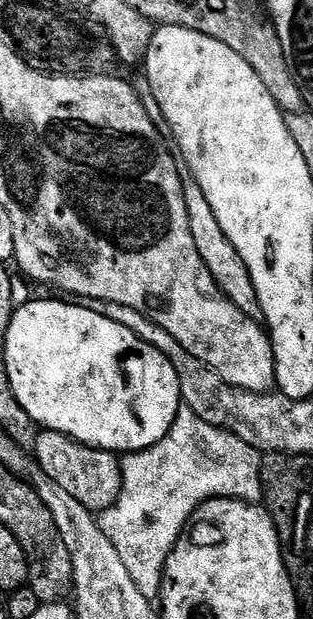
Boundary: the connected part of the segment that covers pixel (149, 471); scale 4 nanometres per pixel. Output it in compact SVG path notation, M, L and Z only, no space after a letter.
M185 407L173 417L171 431L163 434L161 441L141 449L138 453L113 453L109 461L113 489L105 501L93 499L86 504L89 517L102 536L108 538L113 549L122 555L131 579L145 597L156 598L161 589L165 558L173 544L186 532L191 518L199 506L212 497L236 497L239 501L257 503L262 500L261 457L243 439L218 425L207 423L192 409Z

